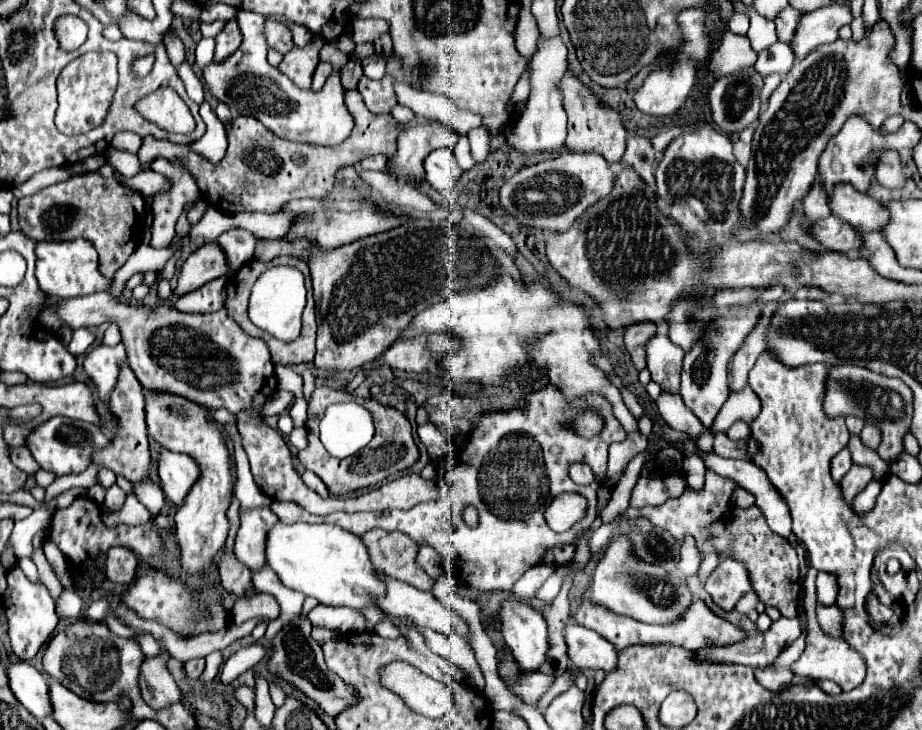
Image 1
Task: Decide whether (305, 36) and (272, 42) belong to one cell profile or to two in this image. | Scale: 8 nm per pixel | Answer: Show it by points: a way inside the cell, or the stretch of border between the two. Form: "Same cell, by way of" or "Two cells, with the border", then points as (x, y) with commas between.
Two cells, with the border (266, 19), (284, 24), (289, 29), (289, 32), (291, 32), (293, 42), (296, 45)

